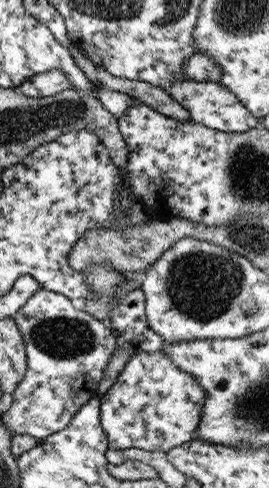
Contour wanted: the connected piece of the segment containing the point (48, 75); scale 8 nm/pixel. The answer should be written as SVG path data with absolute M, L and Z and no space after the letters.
M50 70L50 72L34 74L28 81L22 82L17 91L27 97L44 98L70 88L72 84L68 76L64 76L60 70Z

